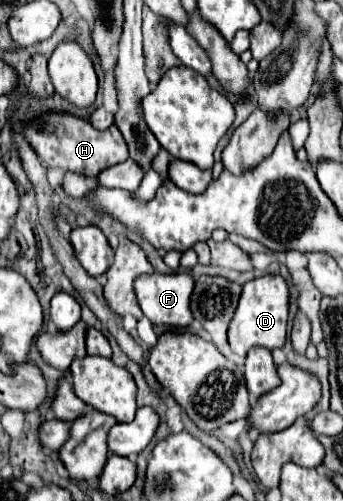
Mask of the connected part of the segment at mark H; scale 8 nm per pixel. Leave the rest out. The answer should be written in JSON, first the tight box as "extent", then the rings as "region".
{"extent":[25,112,129,176],"region":[[[53,112],[53,122],[49,120],[51,114],[43,114],[43,122],[41,118],[37,118],[29,122],[25,128],[25,138],[31,142],[33,150],[47,166],[79,172],[83,176],[97,176],[101,170],[121,164],[123,160],[129,158],[127,144],[115,126],[99,132],[91,126],[89,120],[81,120],[69,114],[55,114],[55,112]]]}

